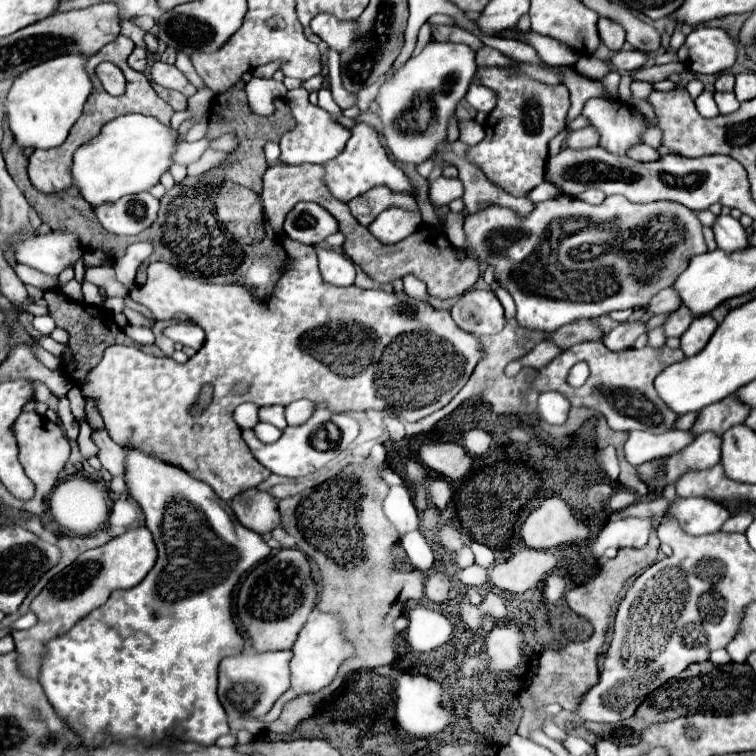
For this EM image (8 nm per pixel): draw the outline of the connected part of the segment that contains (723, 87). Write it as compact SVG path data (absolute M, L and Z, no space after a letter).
M721 74L715 80L715 90L717 92L731 92L733 90L733 84L735 84L735 76L733 74Z

